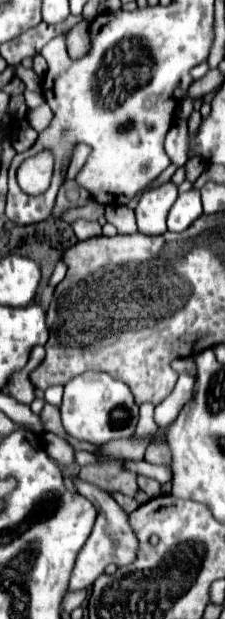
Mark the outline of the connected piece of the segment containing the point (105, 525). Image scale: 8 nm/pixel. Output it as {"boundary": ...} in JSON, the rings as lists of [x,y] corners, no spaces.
{"boundary":[[[72,477],[74,483],[76,483],[76,489],[80,495],[88,497],[92,501],[92,505],[98,509],[98,519],[96,519],[96,525],[86,541],[86,545],[82,547],[82,551],[78,553],[78,559],[76,559],[76,565],[74,565],[74,571],[72,571],[72,577],[70,577],[70,589],[84,589],[84,587],[90,587],[98,575],[104,573],[104,569],[108,565],[116,565],[116,567],[122,567],[122,565],[130,565],[130,561],[134,561],[136,557],[136,551],[138,551],[138,539],[134,535],[134,531],[130,529],[128,525],[128,513],[112,499],[110,493],[98,489],[96,485],[92,483],[86,483],[86,481],[80,481],[76,477]]]}

